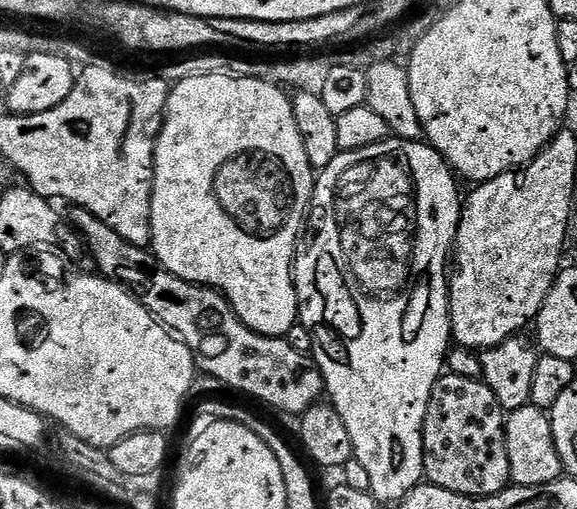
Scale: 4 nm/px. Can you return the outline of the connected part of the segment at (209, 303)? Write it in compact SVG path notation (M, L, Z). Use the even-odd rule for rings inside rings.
M70 205L68 211L70 211L68 212L70 226L78 230L92 261L94 257L95 263L98 264L97 272L107 281L115 281L117 285L129 289L134 298L153 317L158 318L161 325L165 325L178 340L194 352L194 364L201 372L203 369L208 376L223 381L228 388L239 389L240 392L247 393L248 396L255 397L256 400L263 401L264 404L271 405L282 413L301 415L309 411L313 405L319 404L324 393L324 386L322 373L318 369L318 364L314 362L313 356L296 351L296 347L292 347L281 337L265 337L252 331L235 315L233 307L217 289L197 285L172 275L159 263L149 248L141 249L120 239L120 235L116 235L116 231L108 227L108 223L96 219L96 215L92 215L84 207Z

